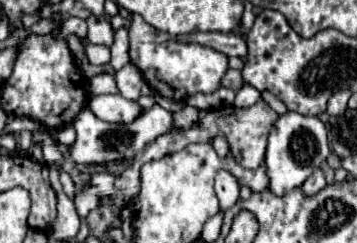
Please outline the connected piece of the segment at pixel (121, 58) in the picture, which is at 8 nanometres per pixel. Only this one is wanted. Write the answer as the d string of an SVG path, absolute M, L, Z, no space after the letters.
M116 29L114 31L114 43L110 47L112 51L112 61L110 65L118 71L120 67L124 67L128 63L128 29Z

